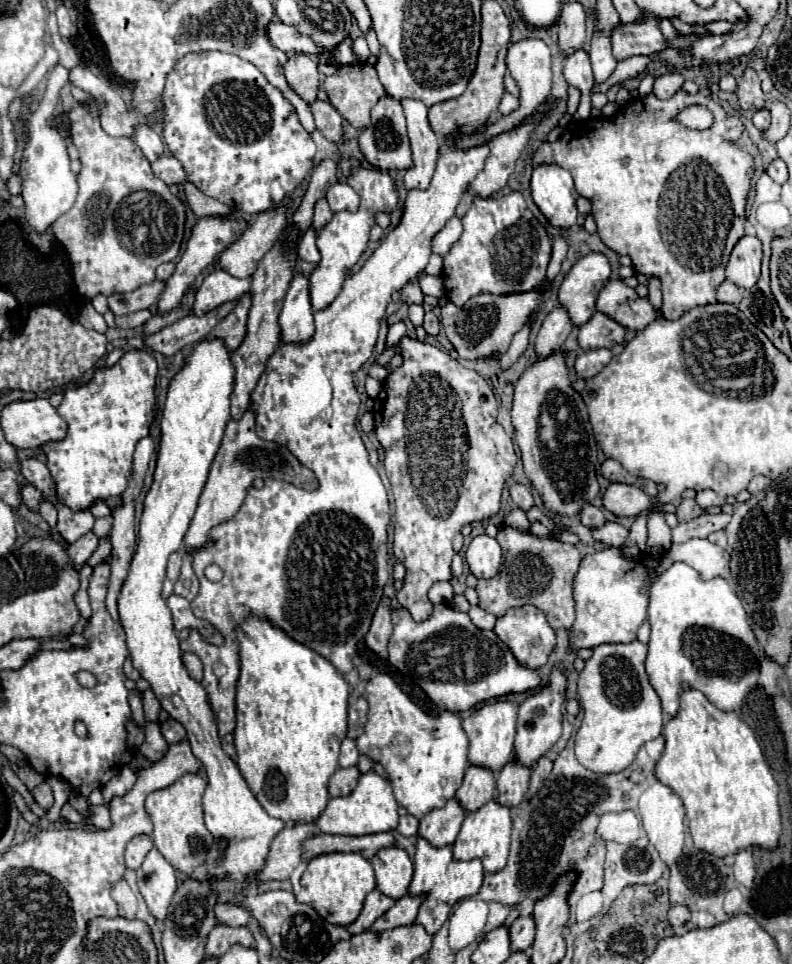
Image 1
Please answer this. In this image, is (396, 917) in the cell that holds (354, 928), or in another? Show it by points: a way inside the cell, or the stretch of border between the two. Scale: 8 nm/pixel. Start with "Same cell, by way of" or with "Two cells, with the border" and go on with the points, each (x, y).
Two cells, with the border (369, 931), (372, 924), (380, 916), (383, 916), (388, 910), (392, 909), (392, 906), (395, 906), (396, 899)

